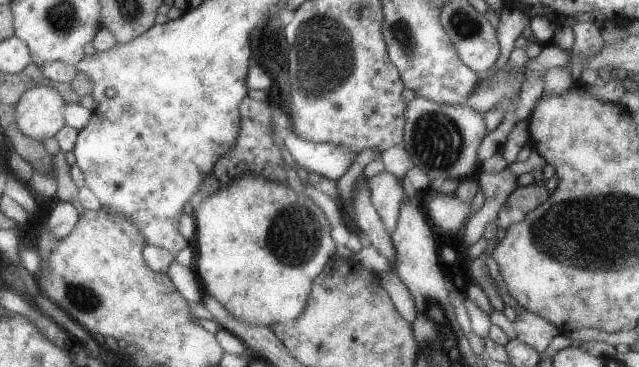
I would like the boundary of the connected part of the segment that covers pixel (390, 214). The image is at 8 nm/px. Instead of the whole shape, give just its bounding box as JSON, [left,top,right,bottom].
[366,171,404,235]

